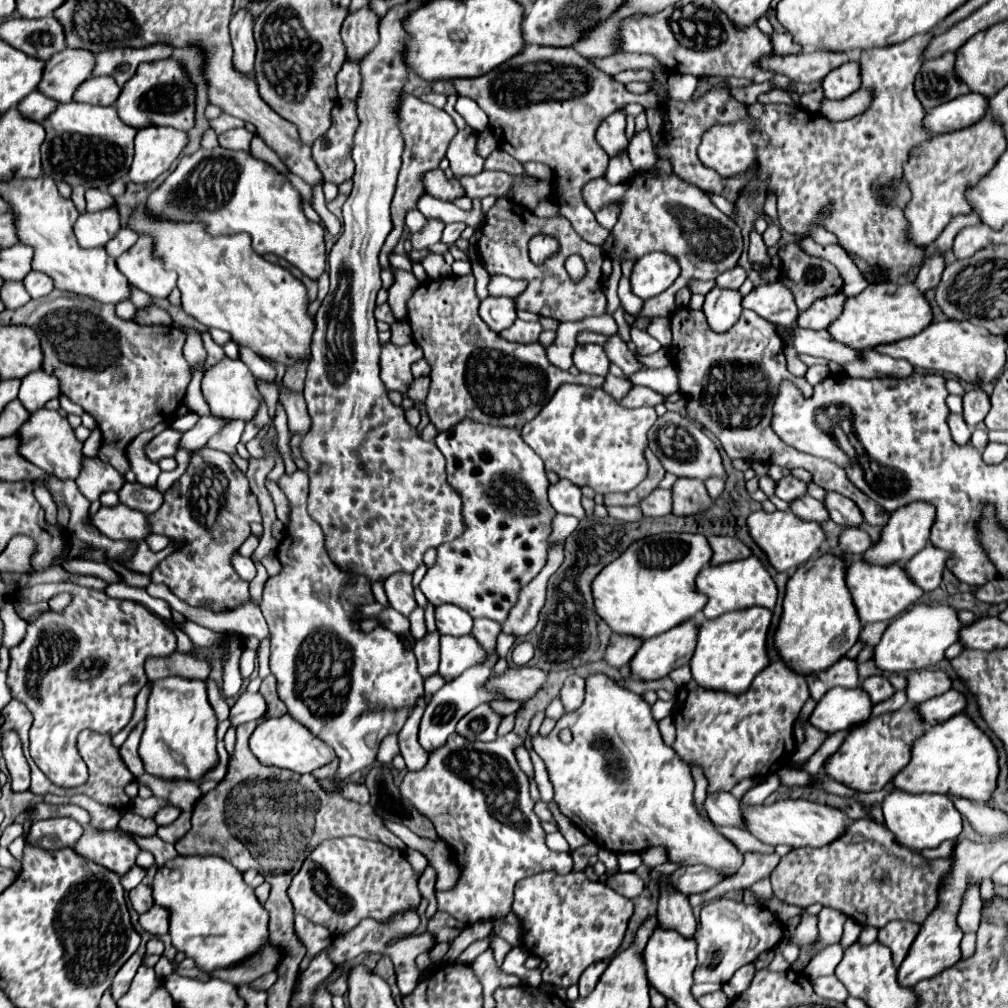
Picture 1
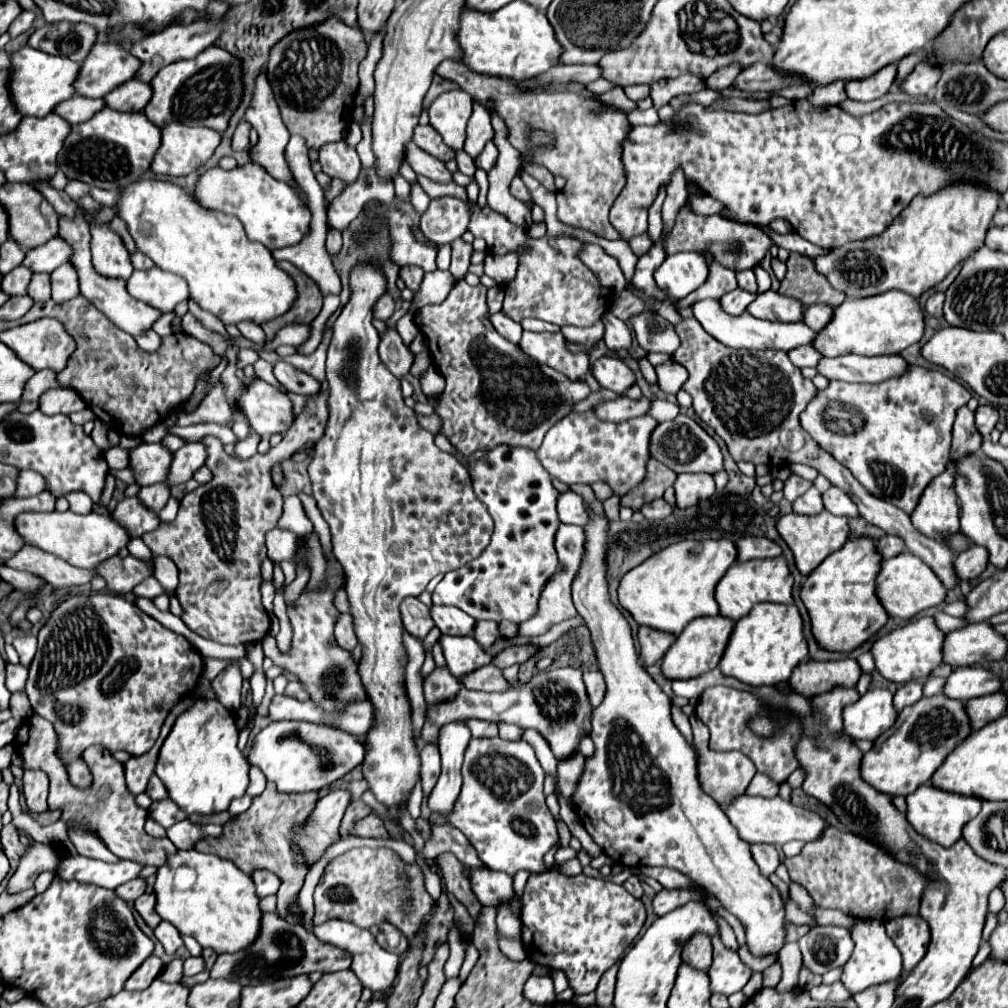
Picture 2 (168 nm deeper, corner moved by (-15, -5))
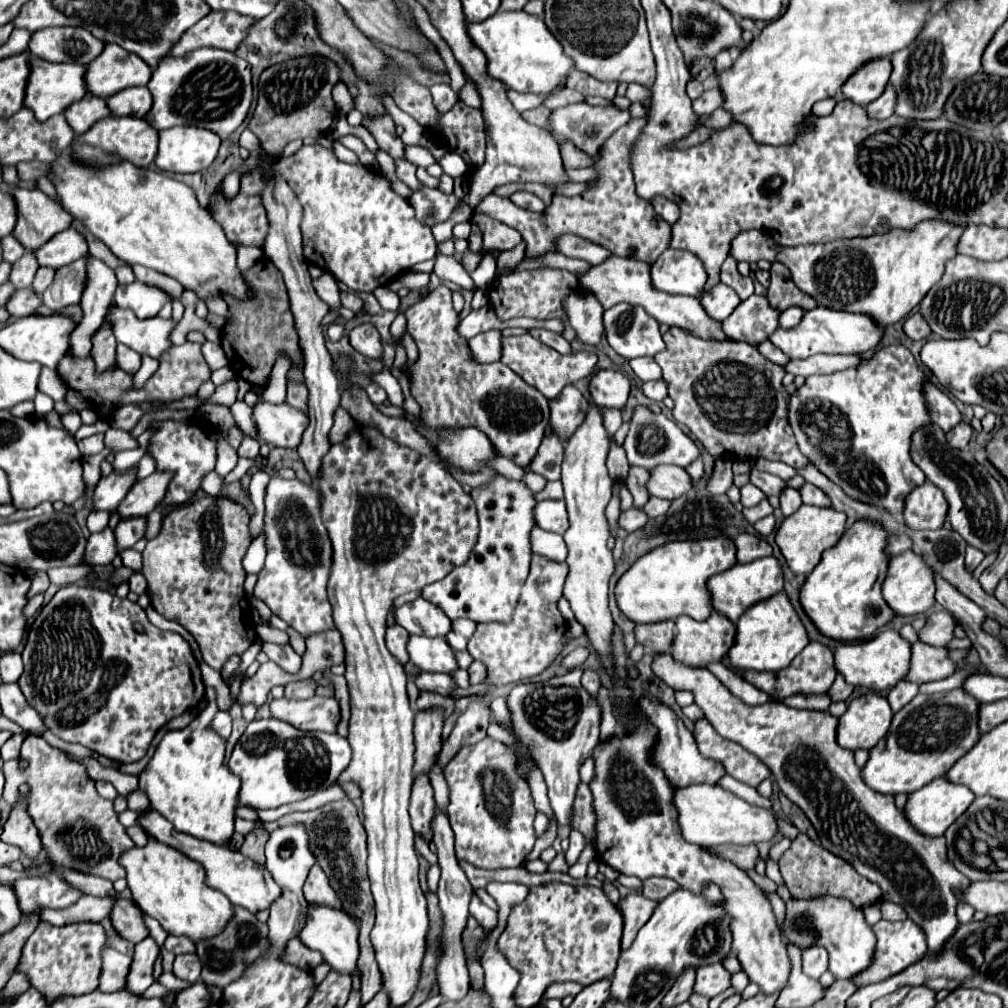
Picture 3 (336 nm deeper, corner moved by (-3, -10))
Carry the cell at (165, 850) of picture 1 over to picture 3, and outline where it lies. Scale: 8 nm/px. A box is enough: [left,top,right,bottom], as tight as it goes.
[3,734,133,882]

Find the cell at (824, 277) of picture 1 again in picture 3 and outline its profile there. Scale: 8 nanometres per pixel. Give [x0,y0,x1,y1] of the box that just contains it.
[767,262,817,310]

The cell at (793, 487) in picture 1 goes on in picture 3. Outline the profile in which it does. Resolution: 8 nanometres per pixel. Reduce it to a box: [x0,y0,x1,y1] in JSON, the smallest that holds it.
[747,468,787,496]

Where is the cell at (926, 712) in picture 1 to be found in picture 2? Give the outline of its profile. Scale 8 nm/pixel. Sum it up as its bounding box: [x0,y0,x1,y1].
[965,693,1007,729]

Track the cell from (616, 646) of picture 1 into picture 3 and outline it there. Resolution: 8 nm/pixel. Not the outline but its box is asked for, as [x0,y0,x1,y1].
[635,622,675,654]

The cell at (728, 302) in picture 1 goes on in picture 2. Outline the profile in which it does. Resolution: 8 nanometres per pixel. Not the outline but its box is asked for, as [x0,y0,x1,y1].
[721,289,757,315]

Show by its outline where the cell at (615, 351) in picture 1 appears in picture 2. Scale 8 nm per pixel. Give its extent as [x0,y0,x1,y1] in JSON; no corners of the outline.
[603,311,633,351]

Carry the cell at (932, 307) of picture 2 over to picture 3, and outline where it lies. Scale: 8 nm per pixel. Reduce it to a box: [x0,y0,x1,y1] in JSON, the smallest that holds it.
[903,312,931,340]

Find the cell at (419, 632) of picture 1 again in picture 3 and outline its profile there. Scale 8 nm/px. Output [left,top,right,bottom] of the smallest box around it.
[429,766,449,813]

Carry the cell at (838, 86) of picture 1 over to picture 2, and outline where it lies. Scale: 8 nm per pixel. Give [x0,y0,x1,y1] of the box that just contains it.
[845,65,897,101]

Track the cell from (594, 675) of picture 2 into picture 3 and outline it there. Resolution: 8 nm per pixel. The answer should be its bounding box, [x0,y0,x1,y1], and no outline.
[583,670,601,694]

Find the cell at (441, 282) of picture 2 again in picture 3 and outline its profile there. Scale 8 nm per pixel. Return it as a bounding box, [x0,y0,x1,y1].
[349,322,383,360]

